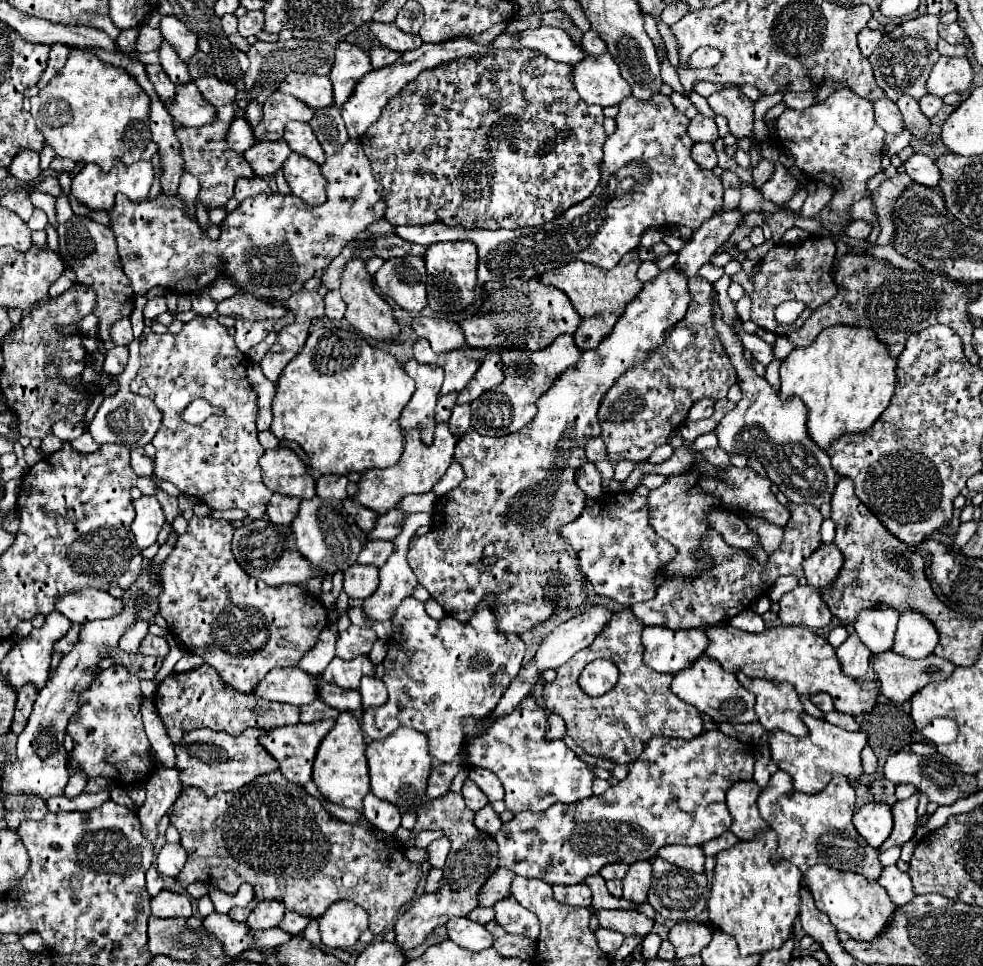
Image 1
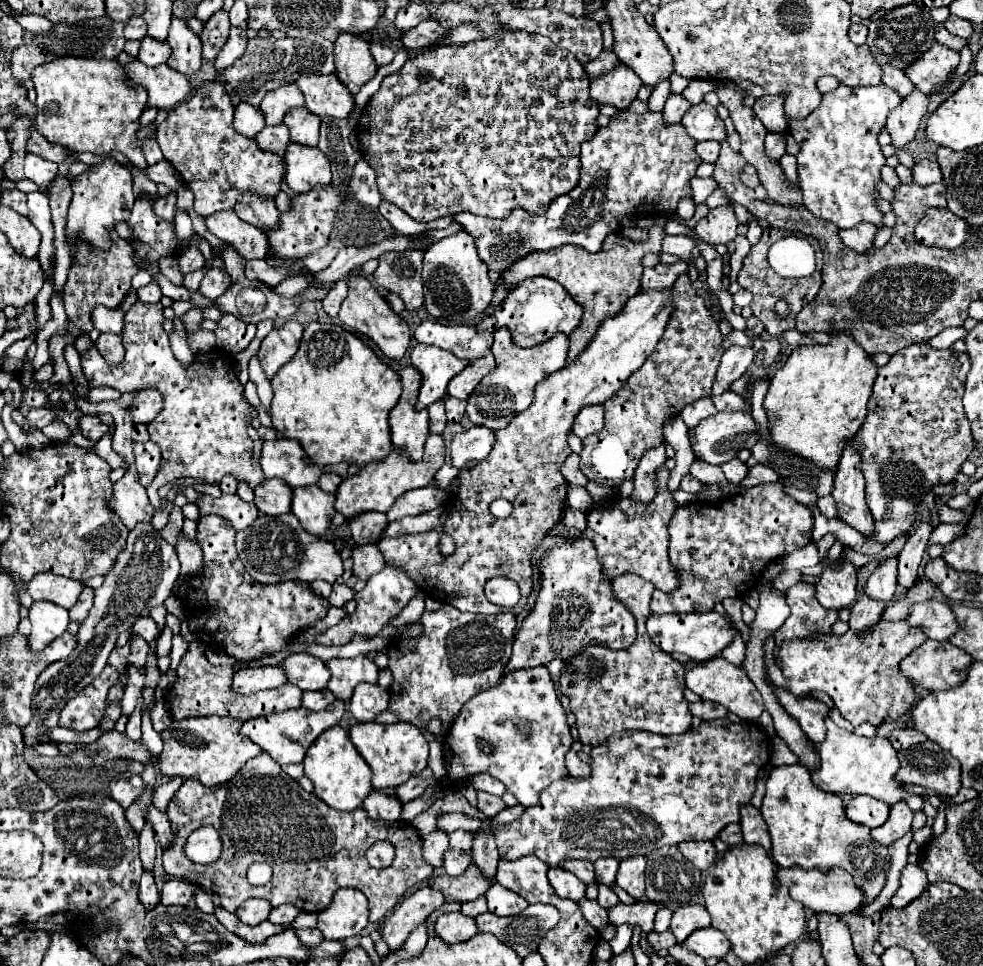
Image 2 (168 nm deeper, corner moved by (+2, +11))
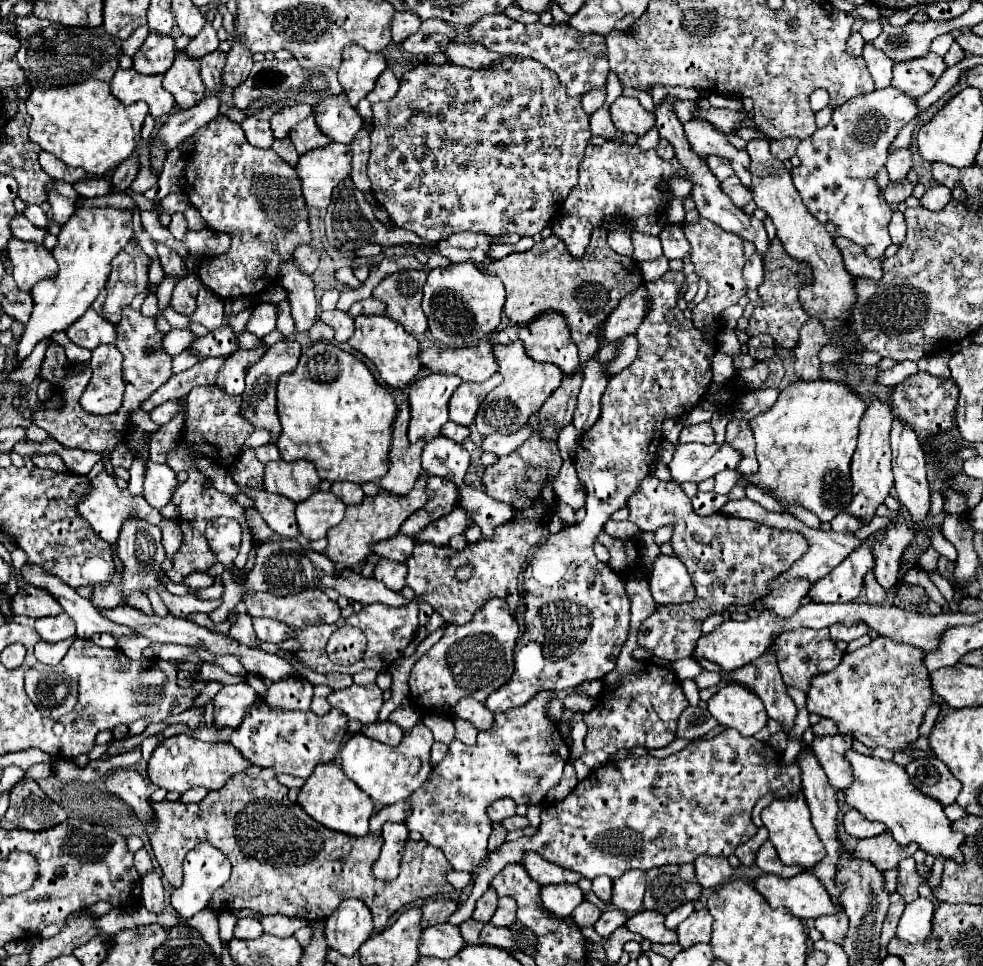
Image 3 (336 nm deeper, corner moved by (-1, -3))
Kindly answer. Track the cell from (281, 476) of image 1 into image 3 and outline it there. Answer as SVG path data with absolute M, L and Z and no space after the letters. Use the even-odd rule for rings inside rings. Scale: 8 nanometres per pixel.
M268 462L264 468L264 486L272 494L286 496L294 502L302 502L320 490L320 476L312 462Z

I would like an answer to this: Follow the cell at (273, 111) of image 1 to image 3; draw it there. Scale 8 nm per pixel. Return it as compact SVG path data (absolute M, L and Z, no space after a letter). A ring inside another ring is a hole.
M306 104L292 106L292 108L284 108L284 110L276 112L272 116L272 120L270 120L272 130L274 130L274 136L276 138L286 138L290 134L292 126L298 124L300 120L306 120L310 114L312 114L312 108L306 106Z

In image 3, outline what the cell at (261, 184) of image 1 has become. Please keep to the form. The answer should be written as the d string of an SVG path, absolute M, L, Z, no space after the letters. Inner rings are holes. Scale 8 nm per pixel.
M288 262L288 266L282 266L280 270L280 284L290 296L296 332L308 332L316 324L316 308L318 308L312 278L300 272L294 266L294 262Z

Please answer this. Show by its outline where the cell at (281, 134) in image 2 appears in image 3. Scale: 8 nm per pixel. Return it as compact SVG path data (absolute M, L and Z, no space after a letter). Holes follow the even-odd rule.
M282 138L282 140L274 140L274 144L272 144L272 150L282 158L282 160L286 160L290 166L296 166L298 164L298 152L296 152L296 148L294 148L294 144L290 142L290 138Z

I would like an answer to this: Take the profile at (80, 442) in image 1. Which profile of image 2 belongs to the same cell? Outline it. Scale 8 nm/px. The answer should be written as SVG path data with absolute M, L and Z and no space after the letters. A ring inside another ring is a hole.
M57 420L57 422L53 422L53 424L45 426L45 428L41 428L41 432L43 432L49 440L53 440L53 442L65 442L65 440L69 440L69 438L73 436L73 432L69 430L69 426L63 424L61 420Z

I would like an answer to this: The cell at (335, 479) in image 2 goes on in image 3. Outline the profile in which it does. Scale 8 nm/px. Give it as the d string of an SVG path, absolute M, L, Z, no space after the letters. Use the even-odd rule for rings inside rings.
M334 482L332 492L344 502L344 504L360 504L364 500L364 492L360 484L352 482Z

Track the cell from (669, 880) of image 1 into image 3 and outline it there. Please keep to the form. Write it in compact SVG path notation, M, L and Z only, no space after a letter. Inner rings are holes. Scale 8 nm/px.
M674 864L648 870L644 908L670 914L686 900L700 898L700 884L696 880L694 864Z

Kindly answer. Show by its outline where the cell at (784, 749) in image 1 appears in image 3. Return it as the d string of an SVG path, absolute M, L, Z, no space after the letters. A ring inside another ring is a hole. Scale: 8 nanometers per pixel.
M850 750L846 758L854 770L854 782L848 790L844 790L848 806L860 810L866 820L882 822L886 826L886 832L890 832L892 838L902 846L916 842L922 852L932 854L934 858L942 856L944 860L954 860L958 864L964 864L964 854L962 854L964 834L952 828L952 822L946 818L944 806L938 800L924 796L908 780L908 774L902 766L872 756L862 756L854 750Z

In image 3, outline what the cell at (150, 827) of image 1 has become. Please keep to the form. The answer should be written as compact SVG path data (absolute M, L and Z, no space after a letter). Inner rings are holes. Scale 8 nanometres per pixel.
M158 872L146 874L142 878L142 904L154 912L160 914L164 910L164 888L162 888L162 880L158 876Z

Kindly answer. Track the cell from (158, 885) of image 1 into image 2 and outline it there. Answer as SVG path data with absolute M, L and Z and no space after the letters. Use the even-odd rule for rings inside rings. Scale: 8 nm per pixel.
M145 870L141 876L141 886L139 886L139 896L141 902L145 904L147 910L151 910L153 906L159 904L159 890L155 886L155 878L153 878L153 870Z

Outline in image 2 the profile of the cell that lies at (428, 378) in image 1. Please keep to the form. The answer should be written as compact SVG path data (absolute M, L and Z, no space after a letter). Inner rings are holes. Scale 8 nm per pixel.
M405 366L401 370L403 394L397 406L389 414L391 440L395 448L405 448L411 460L419 460L423 456L425 438L429 434L429 416L427 412L417 412L417 390L421 388L421 376L413 366Z

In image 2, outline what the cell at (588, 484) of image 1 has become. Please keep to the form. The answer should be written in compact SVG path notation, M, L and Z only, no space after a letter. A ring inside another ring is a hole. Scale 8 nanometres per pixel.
M571 454L571 456L565 460L565 464L563 464L563 468L561 468L561 474L565 476L565 480L567 480L569 484L585 486L585 484L587 484L587 478L581 474L579 460L581 460L579 454Z

